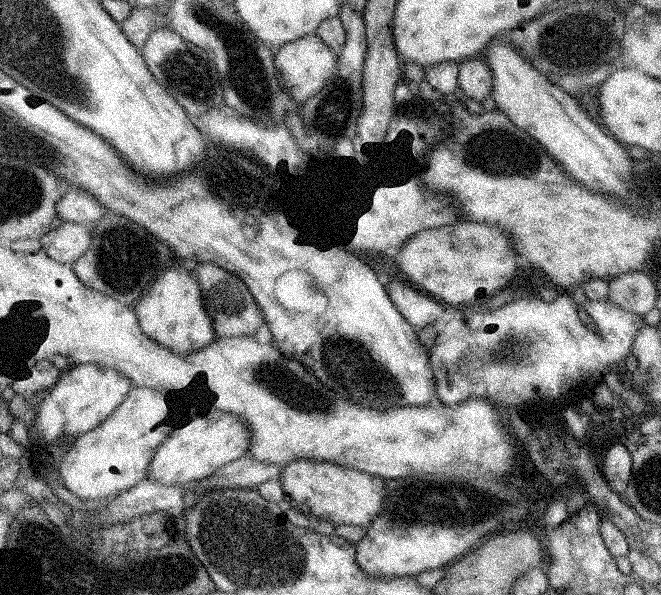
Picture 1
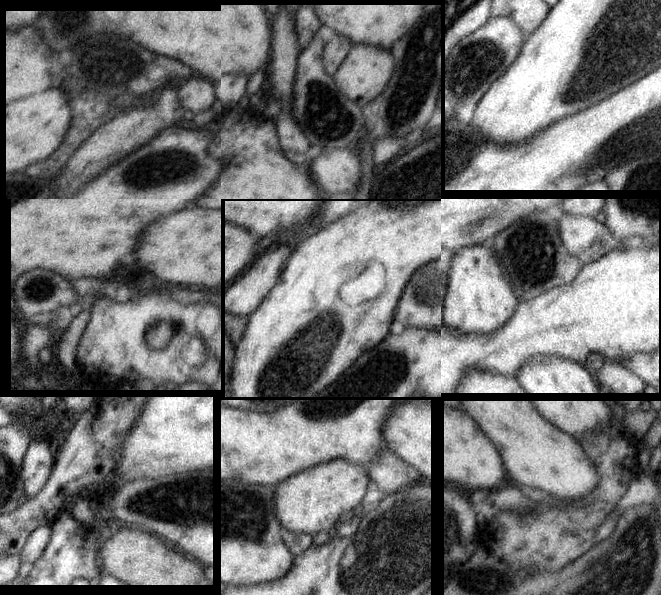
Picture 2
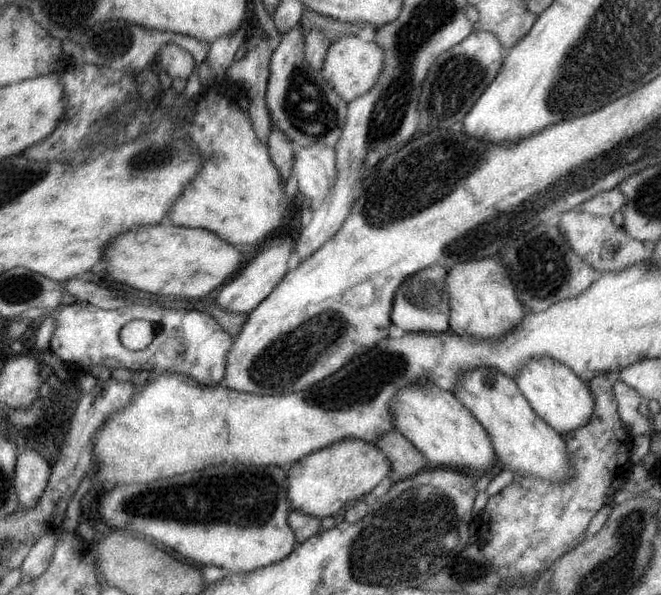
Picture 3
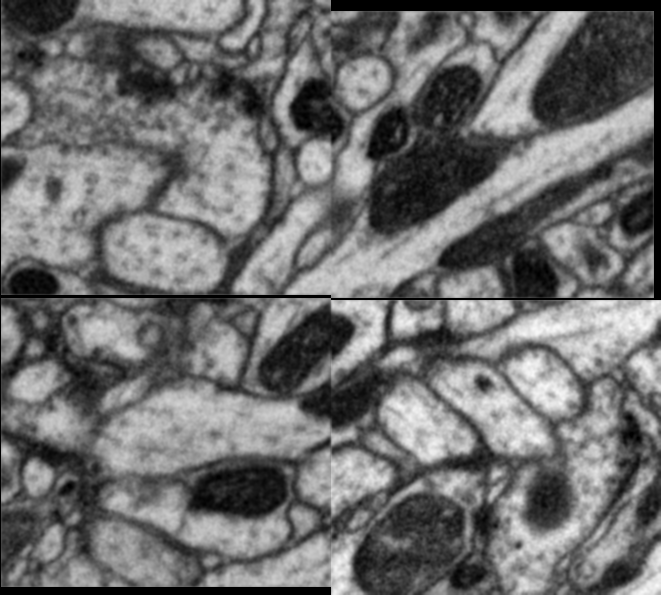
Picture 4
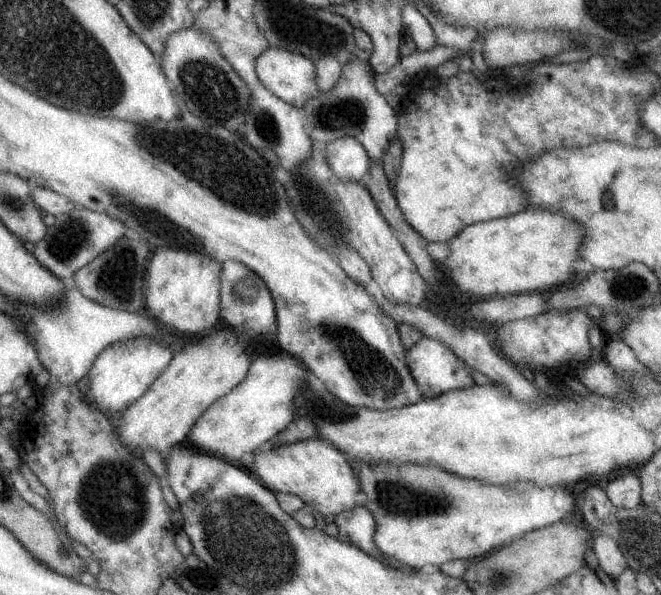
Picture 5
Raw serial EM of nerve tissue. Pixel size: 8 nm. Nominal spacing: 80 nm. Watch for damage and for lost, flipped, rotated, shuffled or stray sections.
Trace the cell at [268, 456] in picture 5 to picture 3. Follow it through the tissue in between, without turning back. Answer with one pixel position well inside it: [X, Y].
[319, 486]

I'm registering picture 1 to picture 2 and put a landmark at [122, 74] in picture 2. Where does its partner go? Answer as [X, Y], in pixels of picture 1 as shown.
[559, 53]

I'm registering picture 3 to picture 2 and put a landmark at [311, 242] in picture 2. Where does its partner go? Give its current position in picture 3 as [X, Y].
[304, 257]

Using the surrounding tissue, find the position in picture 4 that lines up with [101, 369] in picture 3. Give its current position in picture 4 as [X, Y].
[114, 373]

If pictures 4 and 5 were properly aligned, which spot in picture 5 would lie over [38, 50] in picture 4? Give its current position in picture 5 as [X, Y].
[622, 53]

